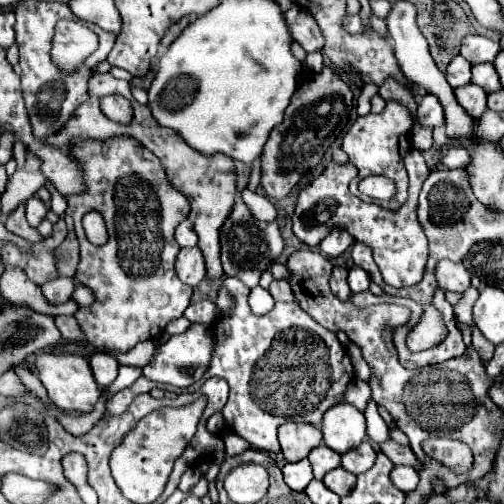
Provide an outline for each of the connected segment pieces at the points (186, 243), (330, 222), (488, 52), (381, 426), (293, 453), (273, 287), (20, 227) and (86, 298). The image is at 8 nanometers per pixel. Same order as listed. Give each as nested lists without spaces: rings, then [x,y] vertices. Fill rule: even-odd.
[[[189,219],[179,223],[179,227],[175,229],[175,239],[177,239],[177,243],[181,247],[195,247],[197,245],[197,233],[195,233],[195,229],[193,229]]]
[[[413,149],[405,157],[405,169],[411,175],[411,185],[409,185],[409,199],[405,203],[405,209],[399,211],[401,213],[401,217],[399,217],[397,213],[381,209],[373,203],[365,203],[349,193],[349,181],[357,175],[355,165],[329,163],[327,169],[311,183],[311,187],[305,187],[299,193],[295,215],[293,215],[293,233],[305,245],[315,247],[335,225],[345,227],[357,241],[367,243],[373,249],[375,263],[379,265],[379,271],[387,285],[409,287],[409,285],[419,283],[423,277],[425,261],[427,261],[427,237],[423,233],[423,227],[419,225],[419,219],[415,217],[415,205],[417,205],[415,197],[419,195],[421,185],[429,175],[429,167],[427,167],[421,151]],[[407,239],[413,239],[413,241],[407,241]]]
[[[467,35],[461,45],[461,55],[473,65],[475,63],[493,63],[493,59],[497,57],[499,51],[501,51],[499,43],[487,39],[487,37],[481,37],[481,35]]]
[[[371,399],[367,403],[367,409],[363,411],[365,419],[367,419],[367,435],[375,441],[375,443],[381,443],[385,439],[389,439],[389,427],[387,423],[381,419],[381,415],[377,413],[377,403]]]
[[[287,423],[279,427],[279,443],[285,461],[295,463],[305,459],[313,447],[323,441],[323,433],[315,425],[307,423]]]
[[[273,281],[269,285],[269,293],[275,301],[291,301],[291,287],[287,281]]]
[[[19,205],[19,209],[15,209],[15,213],[9,213],[5,227],[7,227],[7,231],[11,231],[13,235],[19,235],[19,237],[41,237],[39,231],[27,223],[25,205]]]
[[[77,285],[77,289],[75,289],[75,293],[73,293],[71,299],[73,299],[79,307],[83,307],[83,305],[93,303],[93,293],[91,293],[91,289],[85,289],[83,285]]]

